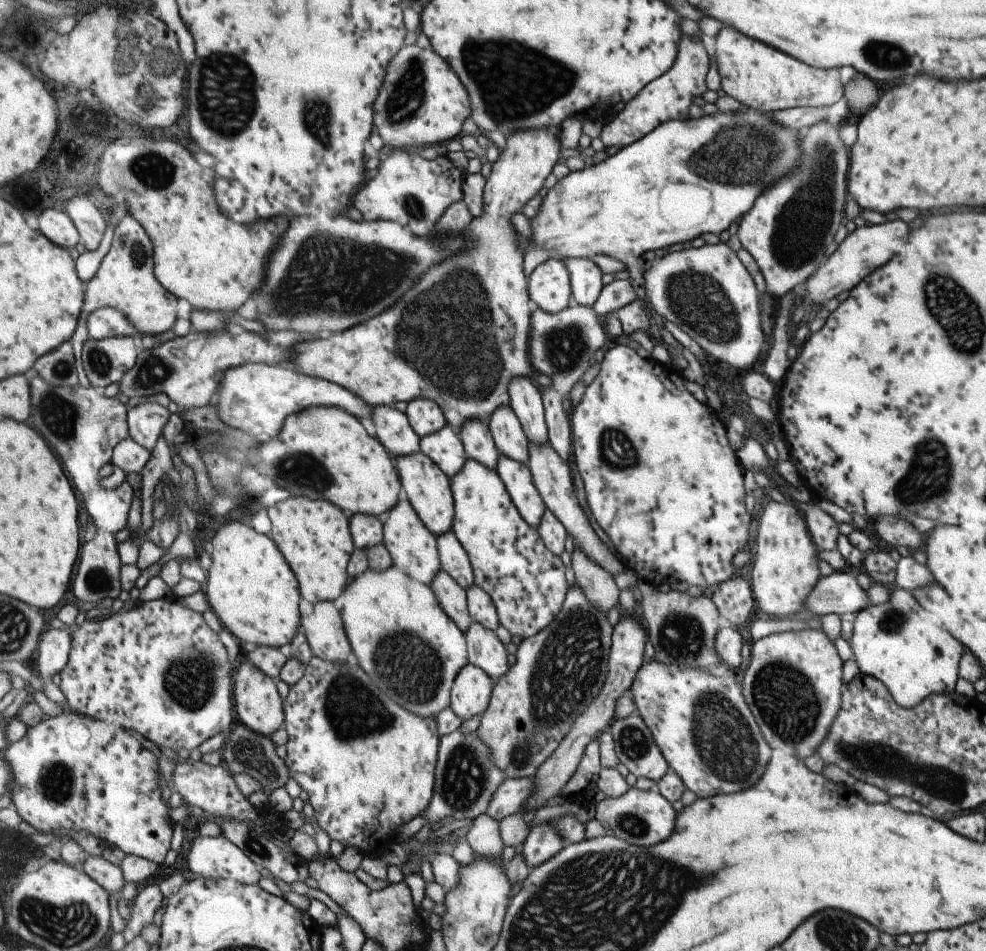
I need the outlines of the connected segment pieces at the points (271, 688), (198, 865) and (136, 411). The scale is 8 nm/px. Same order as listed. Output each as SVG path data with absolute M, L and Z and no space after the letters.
M244 656L239 659L234 674L234 703L239 723L256 733L269 737L273 732L284 727L286 719L284 700L281 700L277 680L265 674L265 671L262 671Z
M222 834L219 837L199 835L192 843L188 855L188 866L198 877L206 879L233 879L248 885L258 884L262 879L259 867L252 861L249 854Z
M143 403L127 410L129 438L146 450L153 450L171 418L169 408L157 403Z

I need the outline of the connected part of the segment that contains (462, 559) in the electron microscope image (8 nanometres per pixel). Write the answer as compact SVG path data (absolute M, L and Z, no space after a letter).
M453 530L437 535L436 546L439 548L440 568L447 571L463 590L473 584L474 578L467 553Z

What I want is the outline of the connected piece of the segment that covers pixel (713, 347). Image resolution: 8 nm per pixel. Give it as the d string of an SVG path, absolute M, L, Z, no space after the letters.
M726 243L682 248L653 260L642 273L646 298L655 314L676 324L722 366L747 370L759 354L763 332L756 286Z

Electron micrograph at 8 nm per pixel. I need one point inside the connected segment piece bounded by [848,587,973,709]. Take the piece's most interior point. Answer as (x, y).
(897, 642)

